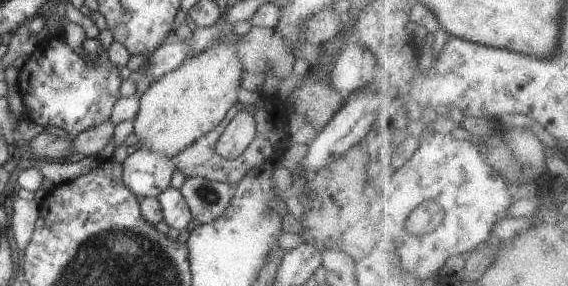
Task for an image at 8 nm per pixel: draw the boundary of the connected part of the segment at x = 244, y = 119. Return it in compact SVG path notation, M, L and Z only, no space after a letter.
M239 111L219 135L216 142L217 154L226 159L237 158L243 154L255 135L256 120L254 116L248 111Z

